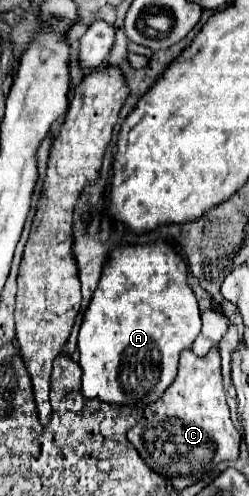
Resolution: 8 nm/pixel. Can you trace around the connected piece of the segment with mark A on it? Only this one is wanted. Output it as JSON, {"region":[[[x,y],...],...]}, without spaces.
{"region":[[[157,241],[153,245],[135,245],[135,247],[119,247],[119,249],[115,249],[111,253],[105,269],[103,269],[103,275],[101,275],[99,287],[97,287],[93,299],[91,299],[91,305],[87,307],[87,311],[83,315],[83,323],[81,323],[79,337],[77,337],[79,367],[83,371],[83,375],[81,375],[81,393],[83,393],[83,397],[99,399],[99,401],[105,401],[105,403],[111,403],[111,405],[147,407],[149,403],[155,403],[163,395],[163,391],[175,381],[179,355],[181,355],[181,351],[191,347],[191,343],[195,341],[199,331],[201,331],[201,315],[199,315],[199,309],[197,309],[197,299],[195,299],[191,287],[187,285],[187,265],[185,265],[183,257],[171,245],[167,245],[163,241]]]}

